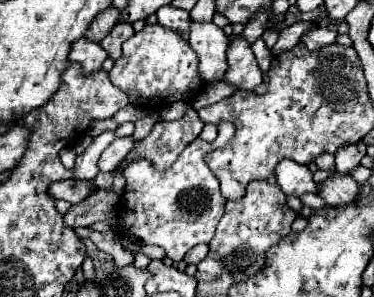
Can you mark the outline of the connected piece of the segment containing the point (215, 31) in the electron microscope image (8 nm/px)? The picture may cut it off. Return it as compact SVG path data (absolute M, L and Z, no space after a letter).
M191 23L191 49L199 59L199 75L203 83L223 81L227 73L225 51L229 47L229 39L215 23Z

